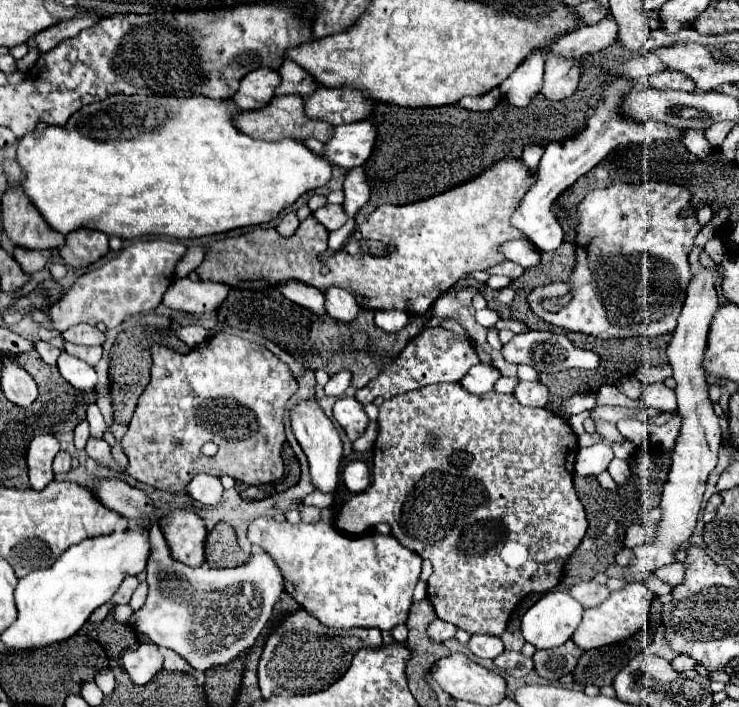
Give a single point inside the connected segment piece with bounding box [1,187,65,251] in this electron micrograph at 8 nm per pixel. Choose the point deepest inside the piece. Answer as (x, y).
(21, 221)

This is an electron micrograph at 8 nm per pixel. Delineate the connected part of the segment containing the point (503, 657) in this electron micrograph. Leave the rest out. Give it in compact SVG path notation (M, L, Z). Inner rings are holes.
M503 651L493 663L513 677L525 677L535 667L531 657L525 657L523 653L517 653L517 651Z

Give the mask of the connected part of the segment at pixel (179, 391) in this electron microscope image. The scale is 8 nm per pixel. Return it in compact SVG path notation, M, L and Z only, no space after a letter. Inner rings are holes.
M225 331L187 355L161 345L153 345L151 355L151 383L121 439L131 477L167 493L187 493L185 487L197 473L229 475L247 485L273 483L283 475L279 451L285 443L285 403L299 387L287 363L263 345ZM207 441L219 447L213 457L201 453Z

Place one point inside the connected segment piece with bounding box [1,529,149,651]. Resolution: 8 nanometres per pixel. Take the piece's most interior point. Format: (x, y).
(86, 576)

